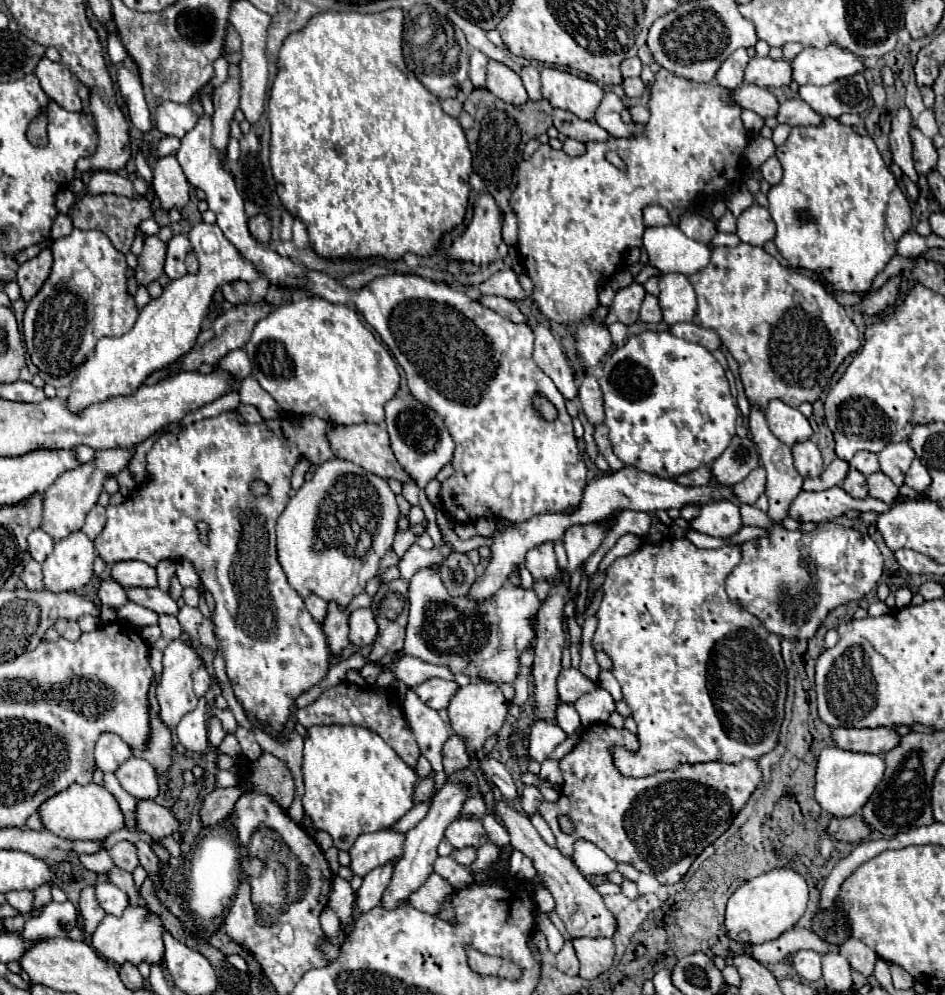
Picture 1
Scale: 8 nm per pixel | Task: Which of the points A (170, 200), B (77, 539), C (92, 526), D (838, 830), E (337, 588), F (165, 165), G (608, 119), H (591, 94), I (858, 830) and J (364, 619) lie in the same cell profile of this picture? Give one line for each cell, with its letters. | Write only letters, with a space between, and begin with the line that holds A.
A F
B
C
D I
E
G
H
J

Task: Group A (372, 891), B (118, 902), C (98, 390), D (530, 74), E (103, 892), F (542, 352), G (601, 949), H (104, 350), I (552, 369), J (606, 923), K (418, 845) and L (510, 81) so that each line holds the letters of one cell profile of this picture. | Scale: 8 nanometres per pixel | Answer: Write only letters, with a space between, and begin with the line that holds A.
A
B E
C H
D
F I
G
J
K
L

